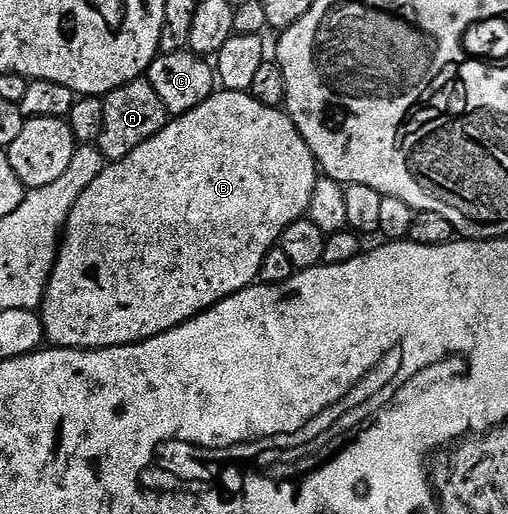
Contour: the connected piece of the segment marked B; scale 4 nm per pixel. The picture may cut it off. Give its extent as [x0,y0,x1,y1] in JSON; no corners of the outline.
[41,89,321,350]

